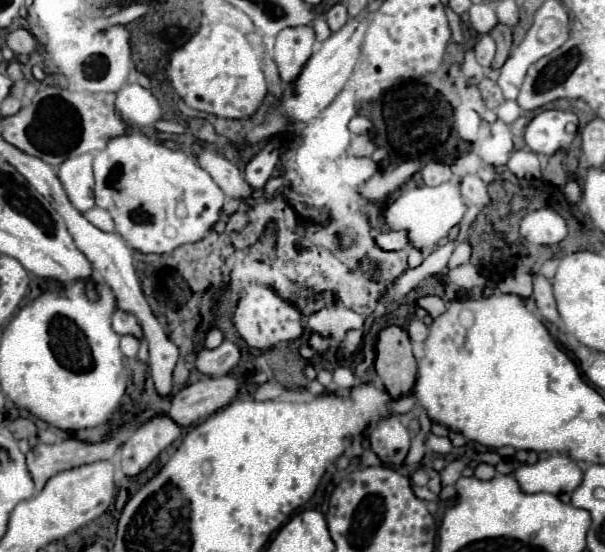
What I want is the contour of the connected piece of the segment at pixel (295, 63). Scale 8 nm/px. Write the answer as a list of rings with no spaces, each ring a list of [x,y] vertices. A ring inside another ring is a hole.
[[[312,26],[284,28],[276,36],[274,62],[278,66],[278,72],[284,84],[298,80],[306,60],[314,52],[314,42],[316,42],[316,36],[314,36]]]

